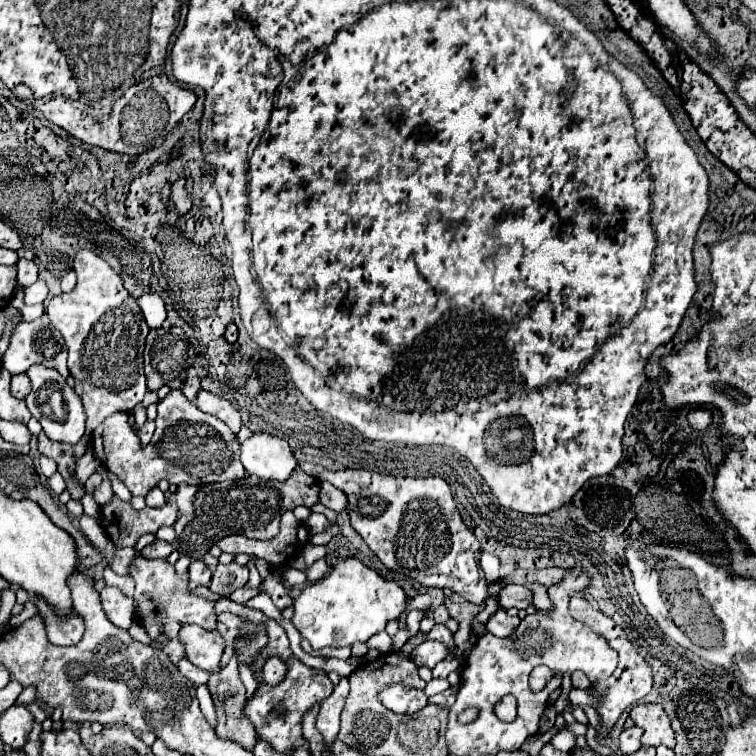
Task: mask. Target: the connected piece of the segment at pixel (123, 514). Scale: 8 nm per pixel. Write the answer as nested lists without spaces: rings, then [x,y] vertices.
[[[114,496],[108,504],[100,506],[100,526],[116,548],[134,548],[142,534],[158,530],[160,524],[172,526],[176,518],[178,506],[174,506],[174,502],[168,502],[162,508],[146,506],[144,510],[136,512],[130,502],[122,502],[118,496]]]

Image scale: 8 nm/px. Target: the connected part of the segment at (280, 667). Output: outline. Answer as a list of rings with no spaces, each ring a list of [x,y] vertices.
[[[274,656],[266,662],[262,672],[259,675],[254,674],[253,672],[253,676],[257,681],[262,681],[266,682],[266,684],[274,685],[278,684],[278,682],[281,682],[284,679],[286,670],[287,666],[285,662],[281,658],[278,658],[278,656]]]

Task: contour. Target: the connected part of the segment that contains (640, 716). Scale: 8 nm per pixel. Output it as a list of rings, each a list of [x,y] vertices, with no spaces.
[[[638,704],[630,710],[630,718],[636,726],[644,730],[642,744],[646,746],[668,746],[674,748],[674,732],[670,728],[670,720],[662,706],[658,704]]]

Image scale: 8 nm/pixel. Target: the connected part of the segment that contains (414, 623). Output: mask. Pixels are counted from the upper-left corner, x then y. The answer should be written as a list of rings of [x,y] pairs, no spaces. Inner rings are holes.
[[[410,610],[410,612],[408,612],[406,624],[408,624],[408,630],[410,630],[410,634],[412,634],[412,636],[418,632],[422,618],[424,618],[424,610]]]

